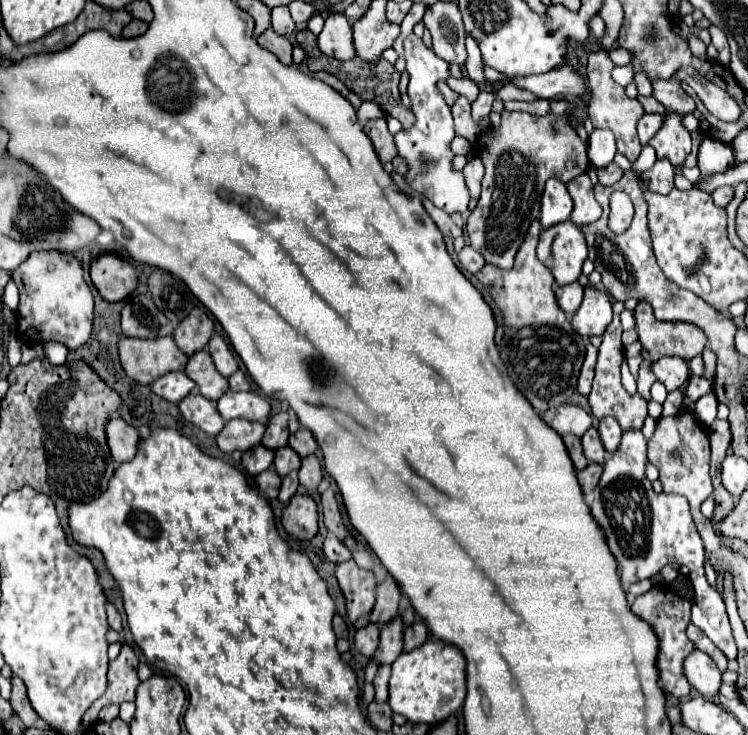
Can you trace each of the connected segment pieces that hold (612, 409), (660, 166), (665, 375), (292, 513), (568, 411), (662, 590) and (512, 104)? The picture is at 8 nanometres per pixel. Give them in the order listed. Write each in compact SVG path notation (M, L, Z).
M614 302L614 318L612 318L610 326L606 328L606 332L602 336L602 346L598 348L596 376L594 376L594 384L592 384L592 392L588 394L588 400L590 400L590 408L592 408L594 416L598 416L598 418L614 416L618 420L618 424L622 426L622 430L628 430L628 428L642 428L642 422L648 416L648 402L638 392L634 396L630 396L622 382L620 382L623 344L620 342L622 326L620 326L618 316L620 316L622 310L624 310L624 302Z
M656 160L656 164L642 174L648 190L658 194L668 194L674 188L674 166L666 160Z
M670 356L670 358L660 358L656 366L650 366L654 376L668 388L668 392L678 390L686 378L688 378L688 364L682 358Z
M294 494L284 508L282 526L296 540L310 540L318 532L318 506L308 494Z
M562 404L554 410L548 410L544 414L544 420L548 422L548 426L552 426L560 436L562 434L576 434L582 436L590 426L592 426L592 418L590 414L580 408L580 406L572 406L572 404Z
M656 584L646 594L636 596L636 600L630 608L632 608L634 614L644 618L654 628L654 632L660 640L658 670L660 670L660 680L662 680L666 692L670 692L678 698L684 698L684 696L690 694L692 686L690 686L690 682L686 682L686 674L682 670L682 660L688 658L688 654L696 650L692 640L686 636L686 626L690 624L690 606L692 606L692 602L688 602L686 598L682 598L680 594L674 594L674 592L676 590L668 584Z
M546 99L533 102L509 101L504 103L504 108L509 108L509 111L525 111L537 116L545 116L550 111L550 102Z

